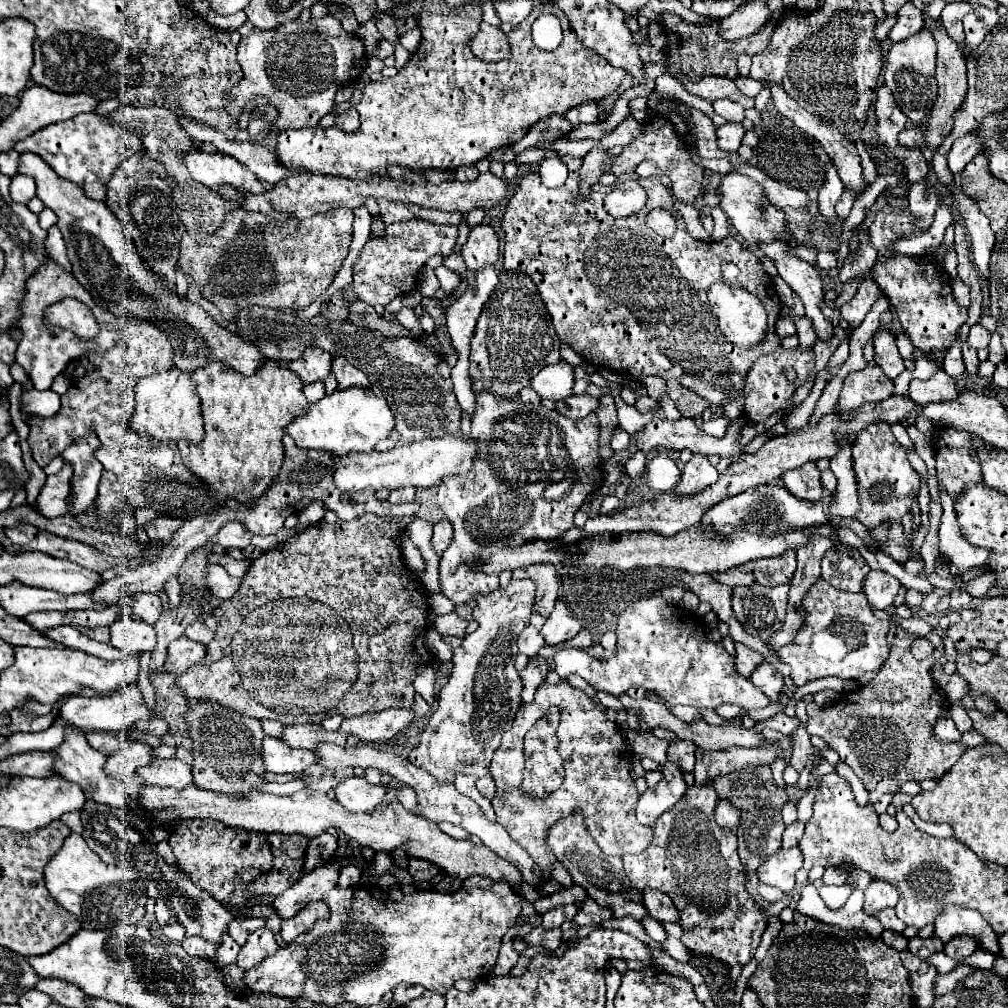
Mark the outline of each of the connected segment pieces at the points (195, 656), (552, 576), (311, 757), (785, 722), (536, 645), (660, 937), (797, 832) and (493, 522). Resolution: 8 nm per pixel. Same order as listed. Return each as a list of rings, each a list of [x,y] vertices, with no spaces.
[[[180,637],[168,645],[168,659],[166,659],[162,671],[168,671],[172,675],[184,673],[190,665],[196,665],[204,655],[206,655],[204,645],[190,641],[186,637]]]
[[[548,563],[520,567],[514,571],[514,579],[532,579],[536,583],[534,611],[548,617],[557,601],[560,587],[556,567],[548,565]]]
[[[264,737],[262,761],[266,765],[266,771],[298,775],[316,761],[316,755],[308,749],[290,749],[276,737]]]
[[[776,713],[776,715],[770,717],[770,719],[756,721],[756,725],[754,725],[752,729],[760,733],[764,727],[770,727],[770,729],[780,731],[780,733],[784,733],[784,735],[790,735],[794,729],[800,727],[800,719],[798,719],[798,717],[788,717],[786,713]]]
[[[528,625],[528,627],[520,633],[520,637],[516,639],[516,645],[518,645],[518,651],[520,651],[520,653],[524,653],[524,655],[528,655],[528,657],[534,657],[534,655],[538,653],[538,649],[544,647],[545,641],[534,627]]]
[[[650,917],[644,918],[644,921],[642,921],[643,927],[645,929],[646,934],[655,942],[662,942],[666,939],[667,934],[663,927],[663,925]]]
[[[792,823],[784,829],[784,835],[782,835],[782,849],[790,849],[790,847],[796,847],[802,839],[802,833],[804,833],[804,823]]]
[[[478,393],[472,439],[476,443],[476,457],[470,473],[446,477],[438,487],[438,505],[454,527],[454,539],[440,557],[440,591],[455,604],[488,595],[498,587],[494,577],[470,571],[464,561],[490,557],[498,545],[520,545],[528,539],[552,539],[566,533],[574,525],[577,510],[603,485],[602,457],[598,451],[600,423],[596,413],[574,421],[542,405],[524,403],[520,399],[504,401],[488,393]]]

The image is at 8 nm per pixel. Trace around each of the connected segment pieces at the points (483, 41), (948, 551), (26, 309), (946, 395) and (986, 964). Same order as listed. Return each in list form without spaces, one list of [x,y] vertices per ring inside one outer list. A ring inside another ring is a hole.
[[[482,23],[480,33],[472,39],[472,53],[482,61],[502,61],[510,55],[508,35],[500,27]]]
[[[940,487],[940,495],[942,495],[942,509],[944,509],[940,531],[938,531],[940,553],[942,553],[942,559],[950,565],[950,573],[958,577],[974,565],[984,565],[990,559],[992,549],[974,547],[964,539],[964,535],[958,529],[958,521],[956,521],[954,499],[950,499],[942,487]]]
[[[46,257],[46,265],[40,265],[40,269],[26,279],[24,297],[18,303],[18,307],[20,307],[20,317],[18,317],[16,325],[24,331],[24,339],[18,345],[15,359],[17,363],[24,367],[28,379],[32,381],[32,385],[36,389],[50,389],[54,377],[64,371],[68,361],[80,359],[86,353],[104,353],[104,351],[108,351],[110,345],[114,345],[114,341],[118,341],[120,331],[122,331],[122,321],[114,313],[110,313],[108,309],[98,307],[92,301],[90,293],[78,281],[74,281],[74,275],[70,271],[66,271],[62,265],[58,265],[52,257]],[[58,297],[76,297],[78,301],[86,303],[90,309],[96,307],[94,317],[96,317],[96,321],[100,325],[98,339],[82,341],[82,338],[79,338],[73,331],[69,329],[67,331],[64,329],[50,329],[50,325],[46,325],[42,321],[44,305],[58,301]]]
[[[936,371],[928,381],[920,381],[920,379],[912,379],[908,395],[918,401],[920,405],[930,403],[930,401],[946,401],[946,399],[954,399],[958,397],[958,389],[956,383],[950,375],[946,375],[946,371]]]
[[[980,949],[972,955],[972,957],[968,957],[968,961],[966,963],[972,963],[972,965],[976,965],[976,969],[990,969],[992,967],[992,963],[994,963],[994,955],[992,953],[982,953]]]

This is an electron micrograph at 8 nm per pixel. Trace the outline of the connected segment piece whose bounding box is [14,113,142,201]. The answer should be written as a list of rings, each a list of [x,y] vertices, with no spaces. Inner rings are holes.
[[[82,113],[78,117],[72,117],[70,121],[60,121],[58,125],[48,125],[42,129],[42,133],[34,133],[34,137],[28,137],[26,141],[18,141],[14,145],[18,153],[32,151],[42,157],[44,163],[48,163],[56,175],[80,185],[86,193],[86,197],[104,201],[106,195],[106,181],[112,177],[114,169],[126,159],[132,157],[136,151],[142,149],[142,141],[136,137],[136,133],[126,131],[120,123],[116,125],[106,115],[96,113]]]

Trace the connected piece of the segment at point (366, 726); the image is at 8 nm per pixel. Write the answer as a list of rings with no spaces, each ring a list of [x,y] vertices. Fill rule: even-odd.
[[[386,709],[370,715],[344,719],[338,731],[346,735],[358,735],[364,743],[376,743],[392,739],[398,731],[408,727],[412,717],[414,715],[410,709]]]

